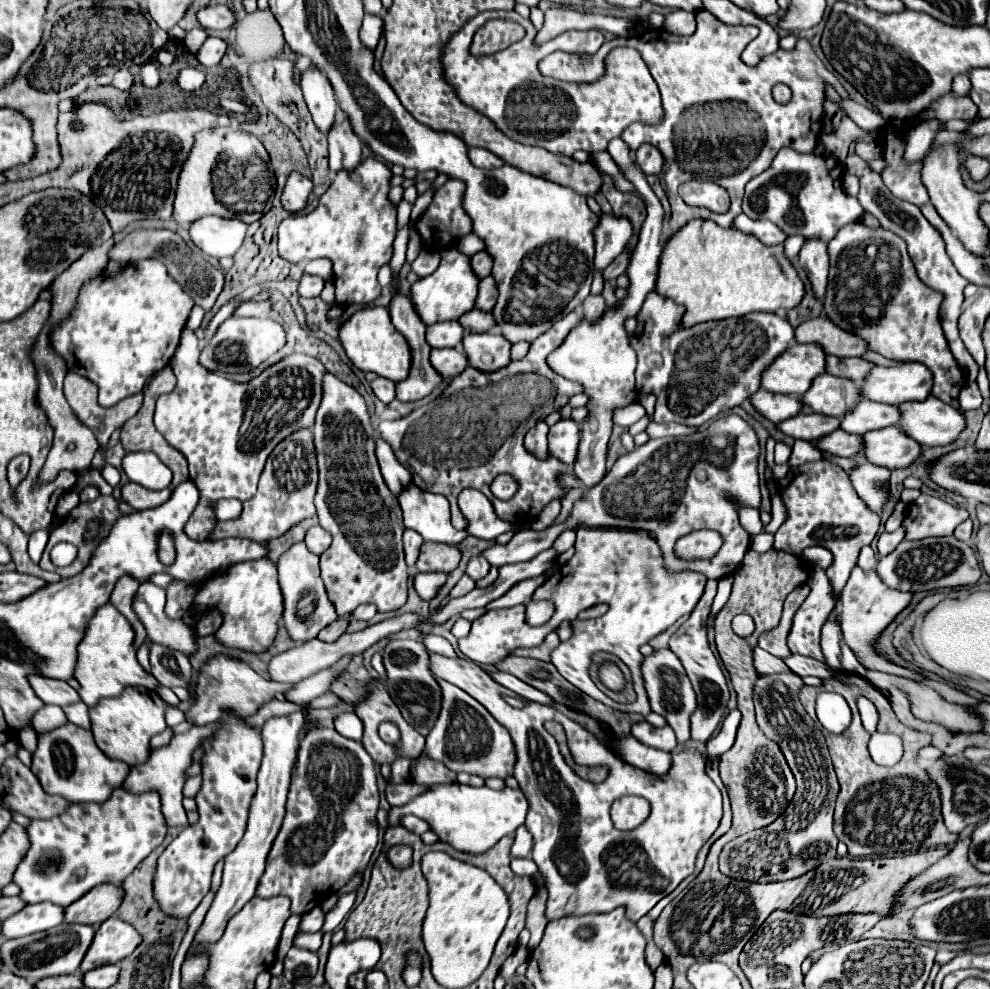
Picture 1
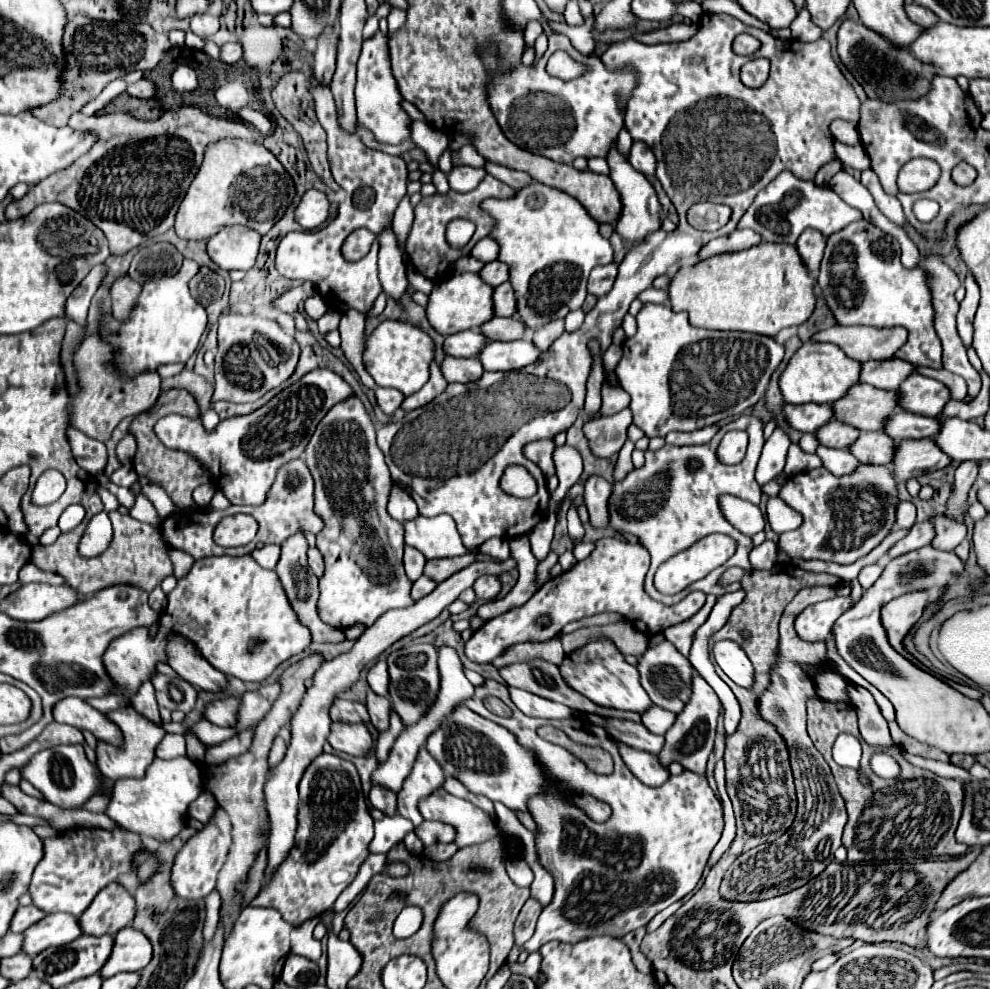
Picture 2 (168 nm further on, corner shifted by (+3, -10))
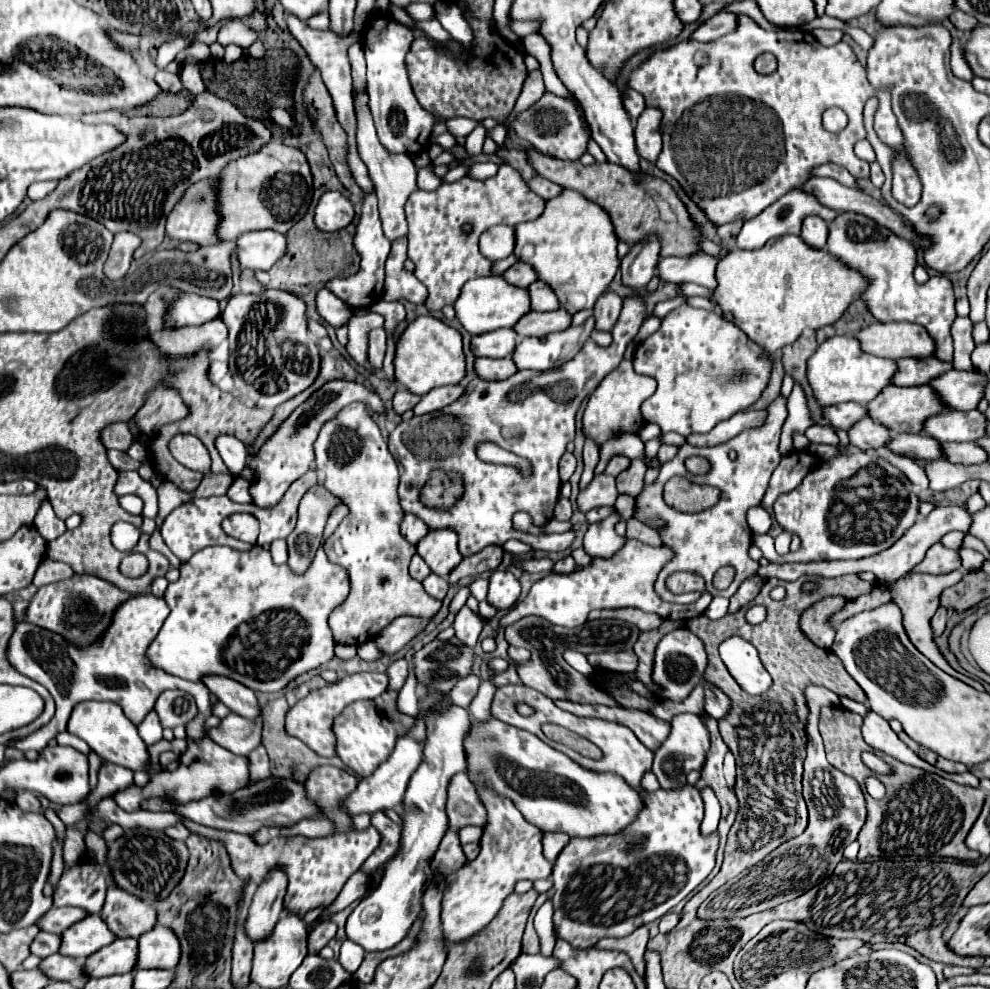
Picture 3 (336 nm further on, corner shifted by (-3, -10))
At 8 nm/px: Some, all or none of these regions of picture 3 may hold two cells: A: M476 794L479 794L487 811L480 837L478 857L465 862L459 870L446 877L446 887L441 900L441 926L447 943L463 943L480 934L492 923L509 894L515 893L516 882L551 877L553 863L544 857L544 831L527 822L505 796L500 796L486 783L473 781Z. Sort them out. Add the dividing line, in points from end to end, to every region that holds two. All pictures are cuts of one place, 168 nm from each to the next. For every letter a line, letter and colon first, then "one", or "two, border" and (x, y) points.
A: one

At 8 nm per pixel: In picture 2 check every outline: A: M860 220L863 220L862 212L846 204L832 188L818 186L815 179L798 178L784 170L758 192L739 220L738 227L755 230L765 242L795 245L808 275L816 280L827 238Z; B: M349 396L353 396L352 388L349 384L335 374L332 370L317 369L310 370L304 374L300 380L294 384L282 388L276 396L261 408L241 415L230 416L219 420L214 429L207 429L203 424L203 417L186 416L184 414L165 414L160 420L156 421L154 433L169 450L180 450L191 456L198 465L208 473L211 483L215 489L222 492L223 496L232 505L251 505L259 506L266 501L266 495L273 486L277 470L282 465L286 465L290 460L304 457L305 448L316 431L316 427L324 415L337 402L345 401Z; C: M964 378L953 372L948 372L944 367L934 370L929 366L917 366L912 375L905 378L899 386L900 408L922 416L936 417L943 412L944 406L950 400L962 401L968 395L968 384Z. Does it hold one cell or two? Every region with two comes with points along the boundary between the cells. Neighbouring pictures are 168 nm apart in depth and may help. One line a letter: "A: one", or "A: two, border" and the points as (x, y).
A: two, border (826, 238), (817, 229), (807, 228), (799, 235), (795, 245)
B: one
C: two, border (915, 371), (938, 379), (948, 389), (951, 399)

